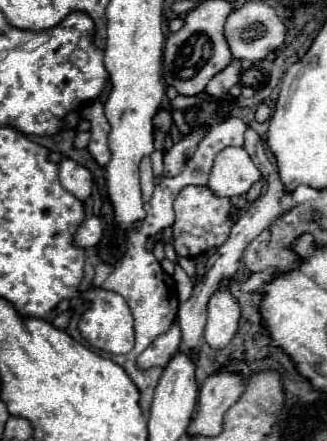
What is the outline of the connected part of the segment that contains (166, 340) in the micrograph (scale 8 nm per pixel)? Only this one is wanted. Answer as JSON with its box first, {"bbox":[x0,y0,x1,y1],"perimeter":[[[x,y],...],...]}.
{"bbox":[137,323,181,371],"perimeter":[[[177,323],[171,325],[171,329],[163,335],[159,335],[139,357],[137,357],[137,367],[141,371],[149,367],[165,367],[173,355],[177,353],[177,347],[181,343],[181,327]]]}

